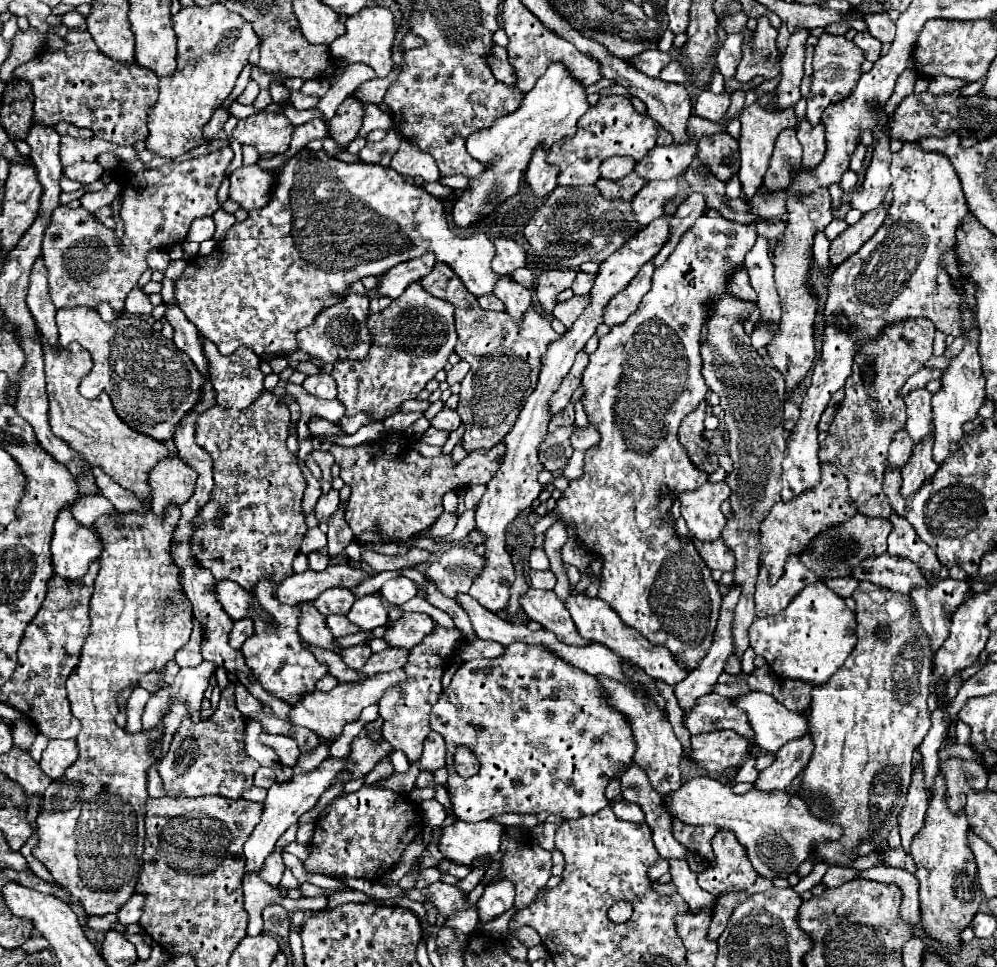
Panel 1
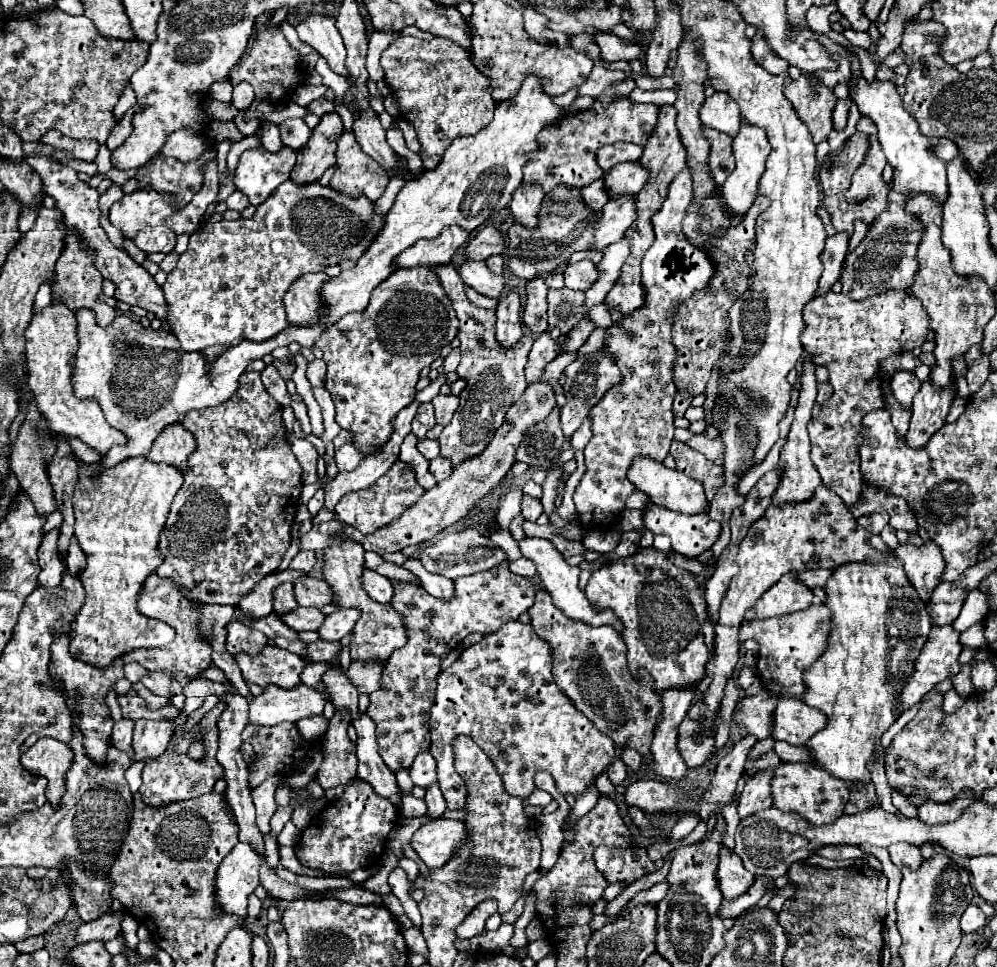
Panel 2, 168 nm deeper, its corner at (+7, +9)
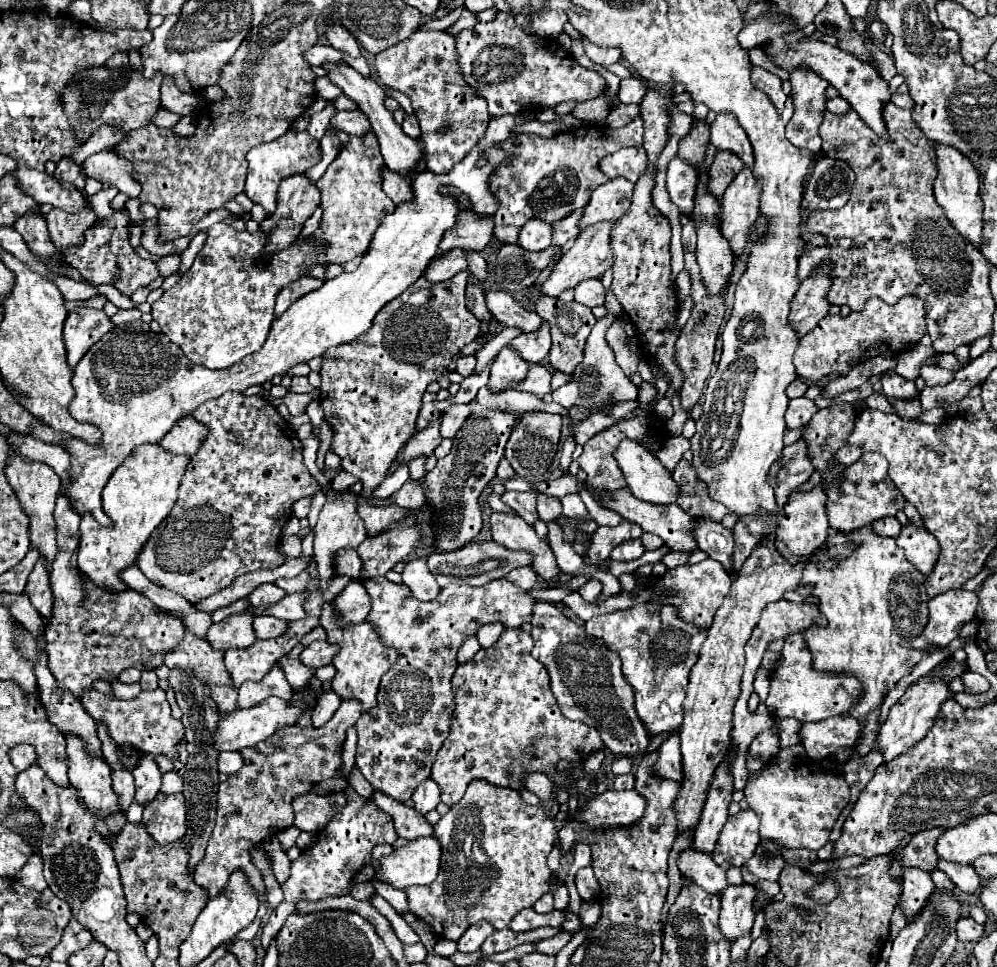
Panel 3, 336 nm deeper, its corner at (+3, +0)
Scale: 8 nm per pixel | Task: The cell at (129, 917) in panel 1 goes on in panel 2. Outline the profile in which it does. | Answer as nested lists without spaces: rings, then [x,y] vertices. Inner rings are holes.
[[[113,912],[113,914],[103,914],[95,922],[81,924],[77,928],[75,942],[77,944],[85,944],[85,942],[91,942],[91,940],[107,942],[107,940],[111,940],[111,938],[115,938],[119,934],[121,920],[123,920],[123,914],[121,912]]]

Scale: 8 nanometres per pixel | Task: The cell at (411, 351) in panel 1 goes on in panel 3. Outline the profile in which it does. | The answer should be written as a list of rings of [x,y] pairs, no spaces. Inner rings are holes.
[[[461,271],[441,283],[431,283],[421,277],[405,293],[387,303],[387,307],[383,307],[383,311],[379,311],[375,317],[371,329],[359,335],[359,339],[331,347],[331,351],[323,355],[323,381],[319,389],[325,421],[333,429],[331,451],[341,457],[341,467],[363,483],[363,497],[371,495],[371,491],[379,487],[379,483],[387,477],[389,465],[397,457],[399,447],[413,435],[427,383],[449,373],[447,365],[451,363],[453,355],[471,343],[475,335],[479,335],[479,319],[475,319],[465,305],[467,275],[467,271]]]

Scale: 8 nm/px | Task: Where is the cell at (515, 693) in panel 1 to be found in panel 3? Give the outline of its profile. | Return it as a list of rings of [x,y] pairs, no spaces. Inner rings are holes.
[[[505,629],[495,645],[489,649],[479,649],[469,663],[457,667],[451,679],[451,691],[455,699],[455,711],[451,715],[451,731],[431,769],[431,779],[441,787],[441,801],[445,805],[455,805],[463,795],[471,779],[481,777],[493,785],[511,787],[515,791],[525,789],[525,779],[531,773],[545,773],[557,787],[569,787],[573,781],[571,773],[561,773],[557,769],[559,761],[569,761],[571,765],[583,763],[591,753],[603,751],[603,741],[595,729],[579,721],[569,721],[557,705],[553,691],[549,687],[549,675],[543,663],[531,655],[533,639],[523,629]]]

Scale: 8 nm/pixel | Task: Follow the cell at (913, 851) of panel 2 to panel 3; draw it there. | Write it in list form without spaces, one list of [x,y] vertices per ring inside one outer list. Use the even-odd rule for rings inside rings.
[[[905,869],[903,873],[903,895],[901,895],[901,907],[905,909],[907,919],[911,919],[923,903],[933,893],[935,885],[927,871],[923,869]]]

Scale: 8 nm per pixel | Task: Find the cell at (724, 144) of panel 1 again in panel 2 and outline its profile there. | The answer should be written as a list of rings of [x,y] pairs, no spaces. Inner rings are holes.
[[[705,126],[705,134],[707,140],[711,142],[711,154],[709,154],[709,166],[713,172],[713,178],[717,182],[717,186],[721,186],[725,182],[725,178],[735,170],[735,160],[733,160],[733,138],[719,132],[719,130],[711,130]]]

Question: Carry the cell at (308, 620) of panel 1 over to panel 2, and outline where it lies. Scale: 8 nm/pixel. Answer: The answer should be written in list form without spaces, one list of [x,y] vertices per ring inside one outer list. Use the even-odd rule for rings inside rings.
[[[283,582],[281,586],[275,588],[275,594],[273,594],[273,610],[277,614],[285,614],[287,610],[293,610],[297,606],[293,594],[291,594],[291,588],[293,584],[291,582]]]

